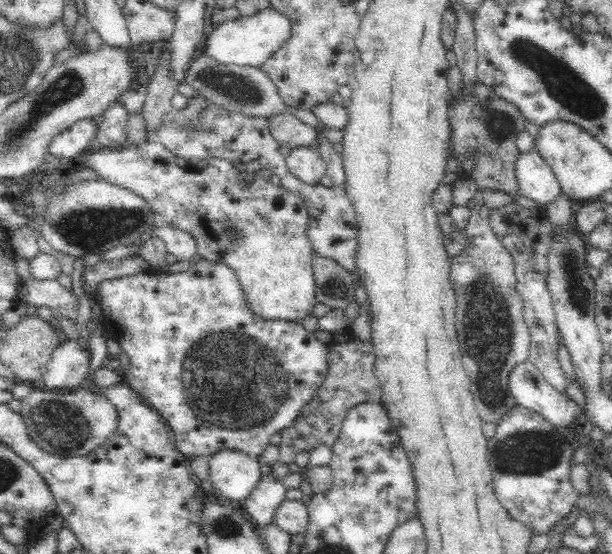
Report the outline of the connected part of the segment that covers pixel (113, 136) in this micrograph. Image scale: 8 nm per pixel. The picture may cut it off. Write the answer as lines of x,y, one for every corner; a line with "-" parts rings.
119,101
112,102
103,112
103,120
98,125
96,136
90,141
89,149
120,149
127,146
130,141
127,137
127,110

